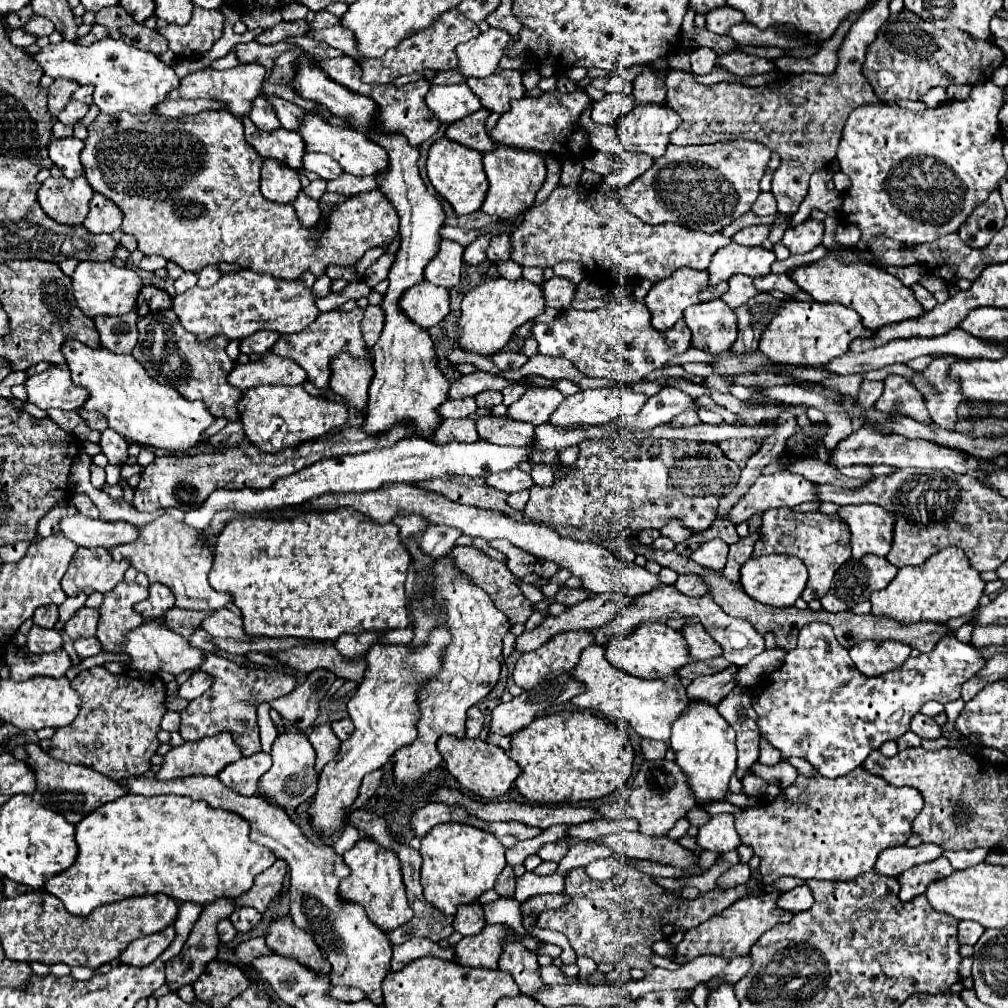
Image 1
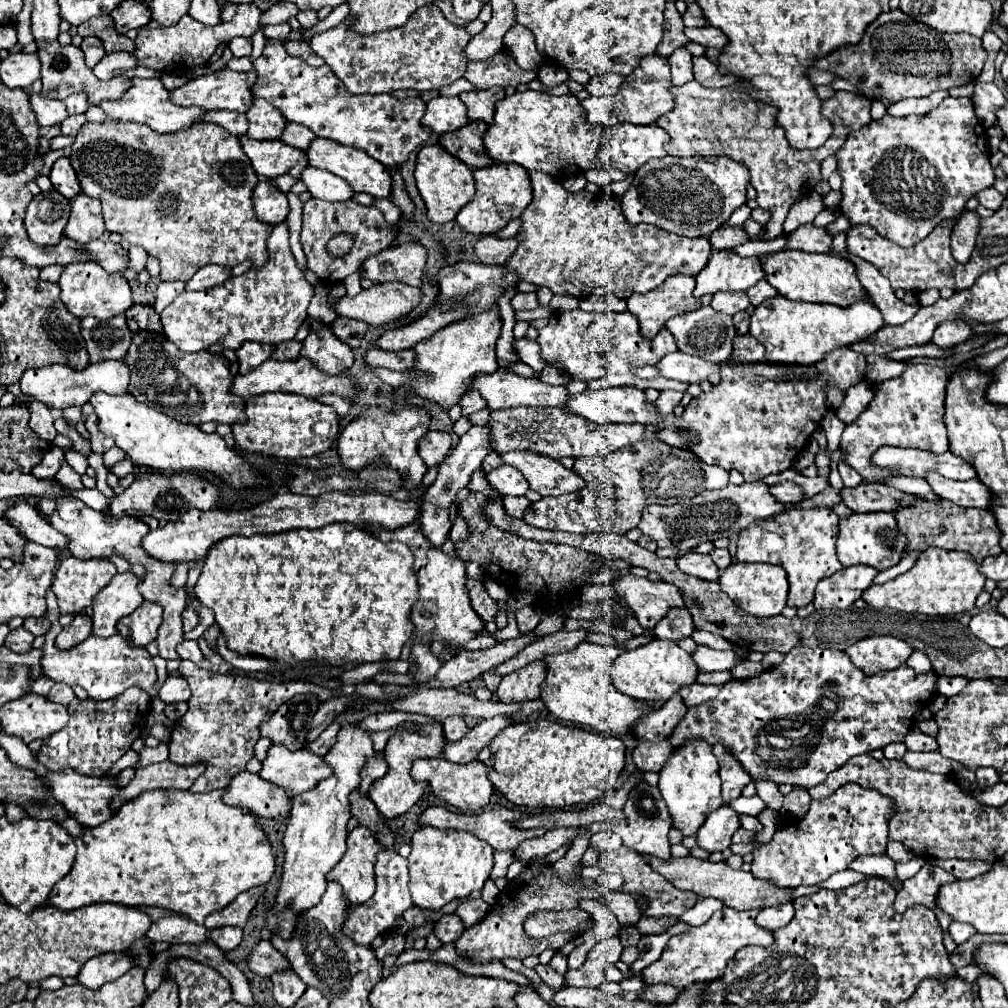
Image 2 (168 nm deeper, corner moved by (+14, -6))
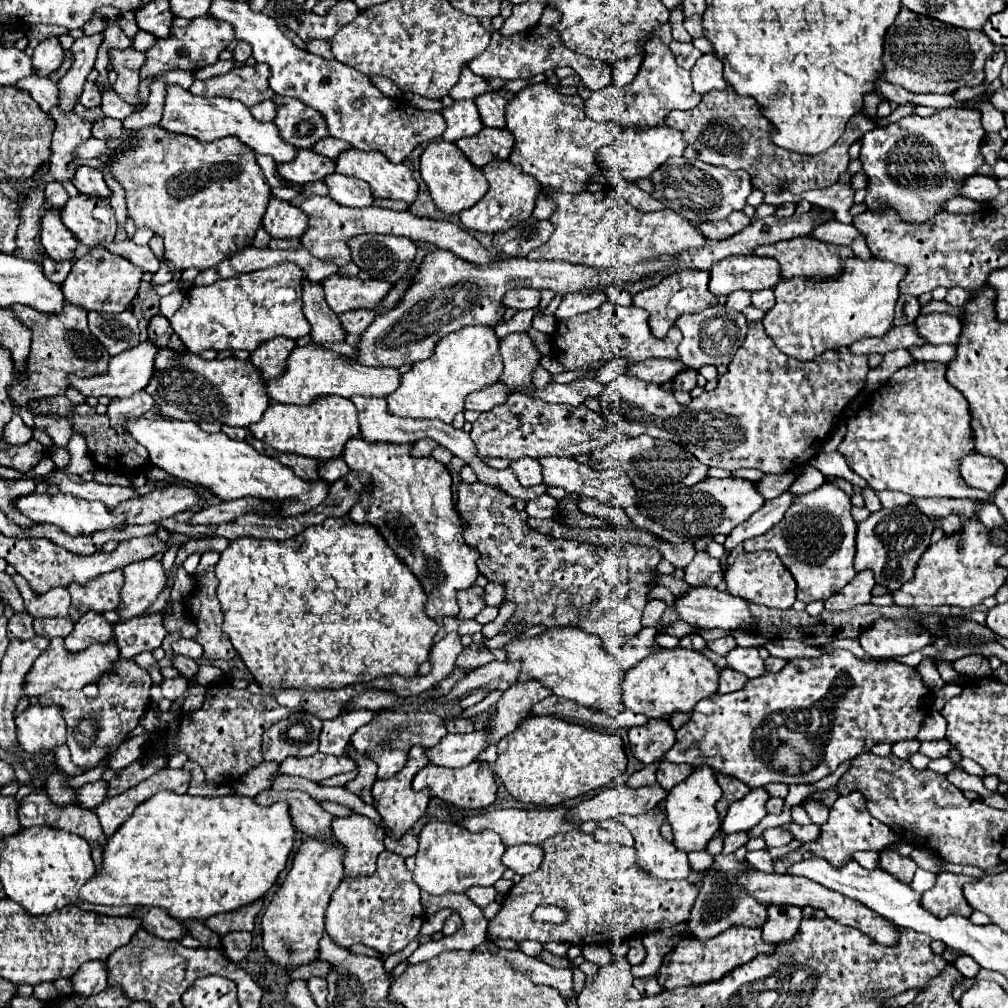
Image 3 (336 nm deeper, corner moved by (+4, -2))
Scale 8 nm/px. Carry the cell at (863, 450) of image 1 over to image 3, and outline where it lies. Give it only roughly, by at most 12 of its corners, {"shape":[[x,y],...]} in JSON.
{"shape":[[970,453],[960,475],[988,495],[1006,479],[994,457]]}

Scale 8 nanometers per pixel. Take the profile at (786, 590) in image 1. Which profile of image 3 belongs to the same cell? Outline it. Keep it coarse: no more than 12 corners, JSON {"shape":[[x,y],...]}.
{"shape":[[772,551],[738,555],[726,567],[732,595],[790,609],[794,577]]}

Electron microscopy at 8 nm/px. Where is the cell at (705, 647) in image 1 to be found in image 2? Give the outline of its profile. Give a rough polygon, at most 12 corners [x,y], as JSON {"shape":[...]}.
{"shape":[[698,645],[692,659],[700,671],[728,671],[732,651]]}

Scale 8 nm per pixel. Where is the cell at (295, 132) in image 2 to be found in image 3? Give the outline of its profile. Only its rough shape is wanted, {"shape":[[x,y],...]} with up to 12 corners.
{"shape":[[334,137],[322,139],[314,151],[336,159],[340,153],[352,149],[350,143]]}

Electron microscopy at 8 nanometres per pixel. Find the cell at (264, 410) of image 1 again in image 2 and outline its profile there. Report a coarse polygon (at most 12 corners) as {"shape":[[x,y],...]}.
{"shape":[[254,395],[236,445],[282,459],[326,451],[332,407],[300,395]]}

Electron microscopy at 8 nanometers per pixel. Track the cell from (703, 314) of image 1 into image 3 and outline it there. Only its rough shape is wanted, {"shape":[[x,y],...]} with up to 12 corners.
{"shape":[[726,305],[682,315],[686,367],[728,365],[748,321]]}

